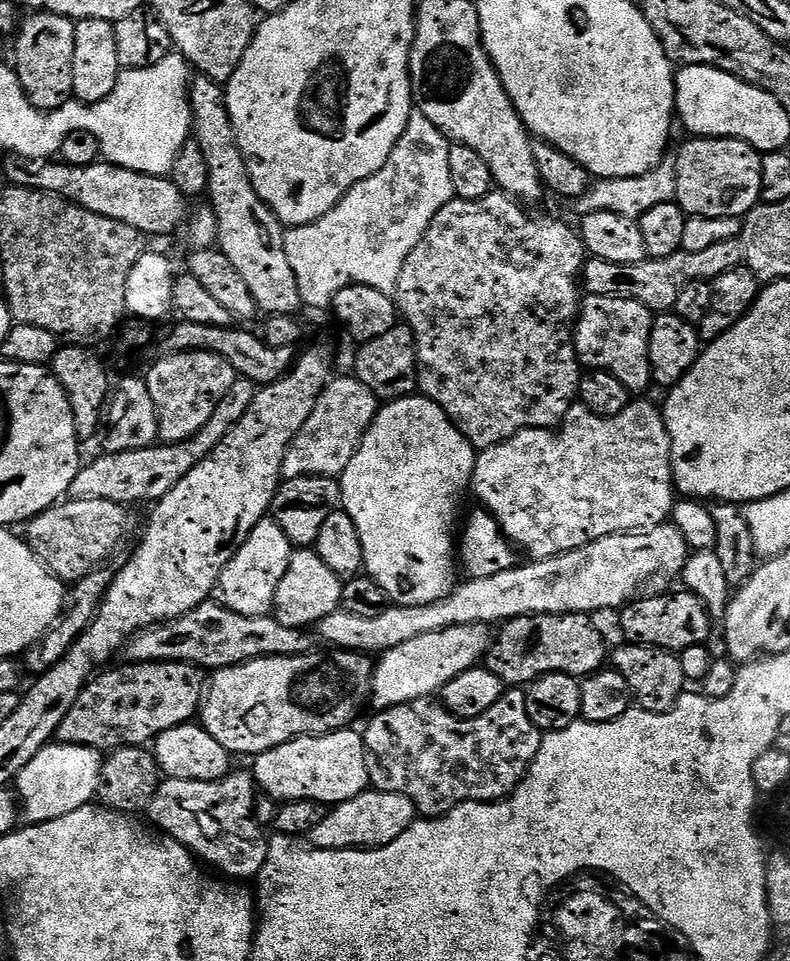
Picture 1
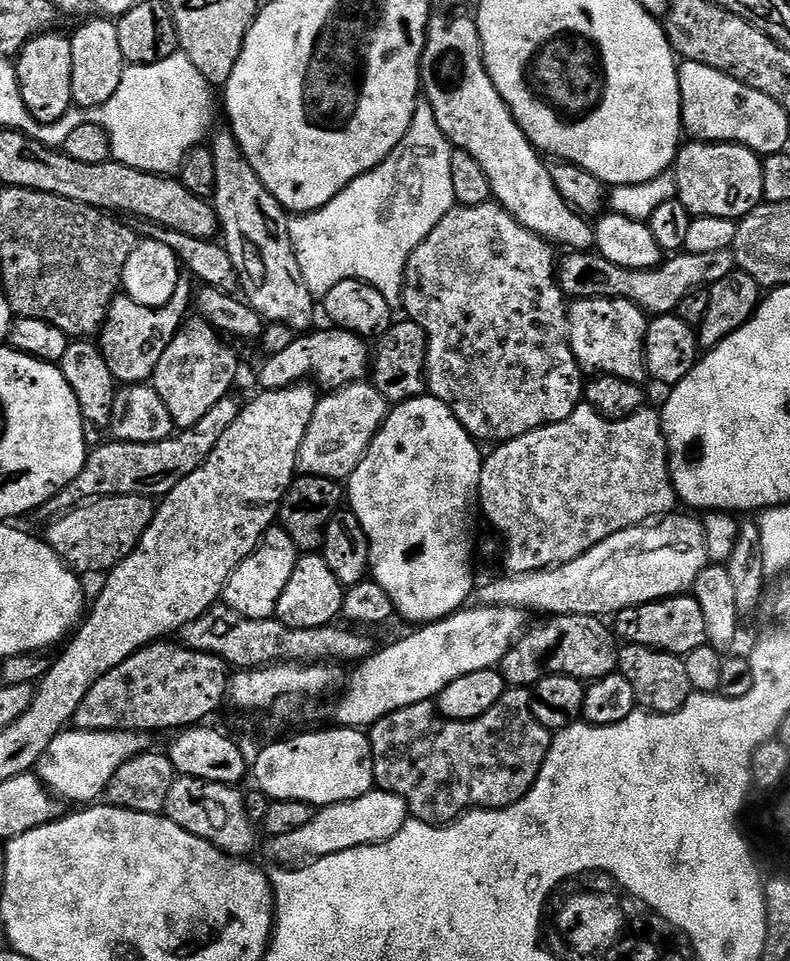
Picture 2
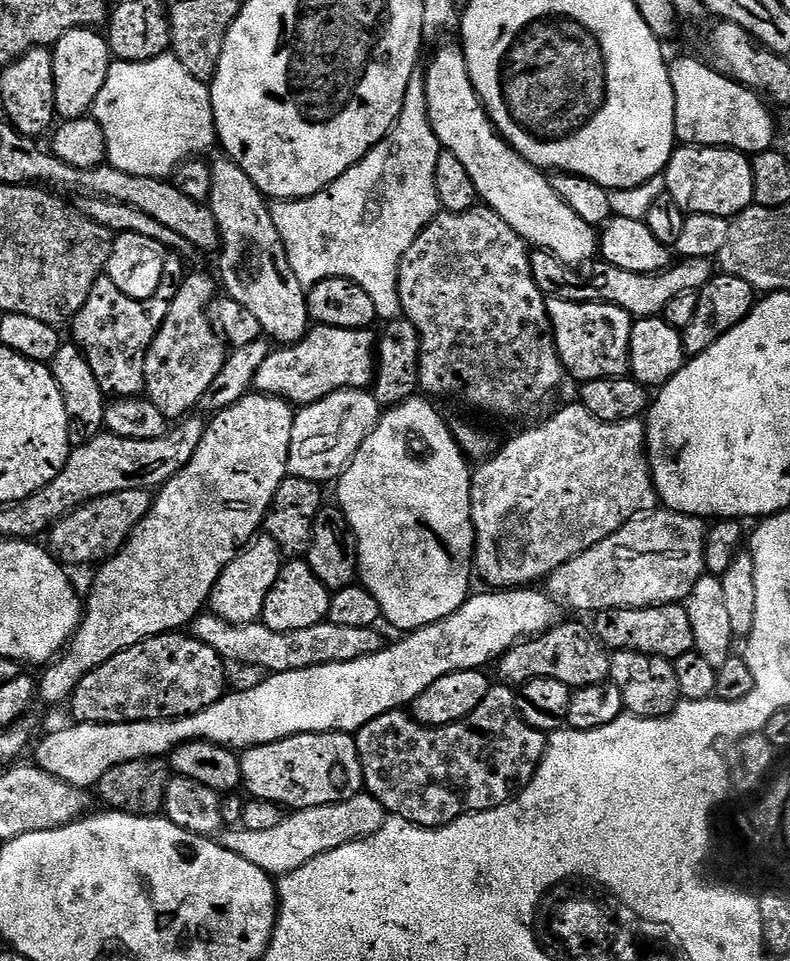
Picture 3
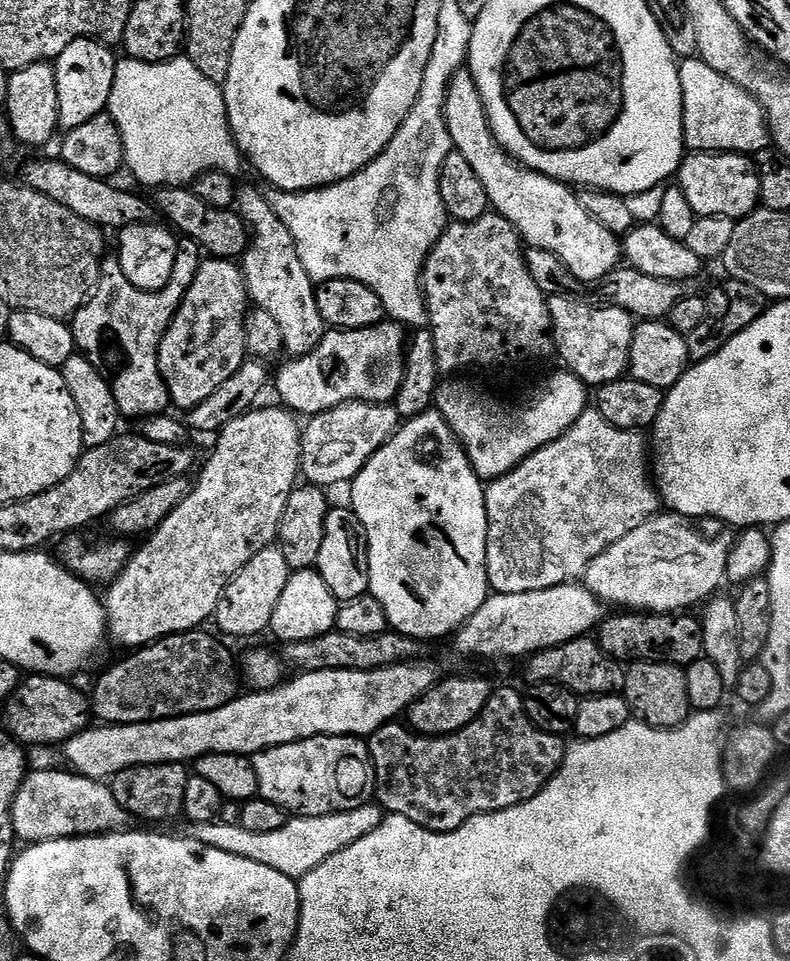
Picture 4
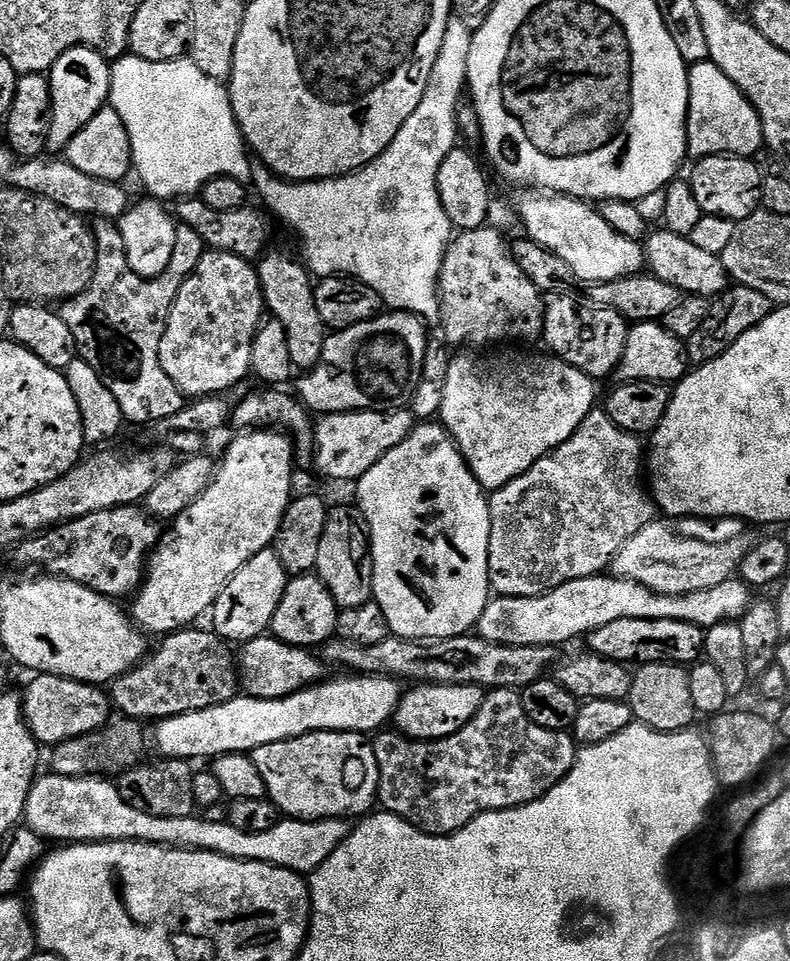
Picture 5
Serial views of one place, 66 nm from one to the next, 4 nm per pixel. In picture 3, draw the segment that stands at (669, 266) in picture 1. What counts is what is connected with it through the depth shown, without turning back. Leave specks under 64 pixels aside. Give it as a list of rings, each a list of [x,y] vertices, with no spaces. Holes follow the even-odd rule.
[[[536,250],[532,252],[532,263],[536,280],[545,297],[583,304],[616,304],[629,312],[633,318],[649,316],[663,317],[666,306],[678,298],[678,294],[700,292],[717,275],[718,268],[712,260],[681,259],[662,272],[631,272],[621,268],[603,266],[593,276],[583,276],[583,271],[573,265],[562,262],[552,252]],[[679,262],[681,264],[679,264]]]

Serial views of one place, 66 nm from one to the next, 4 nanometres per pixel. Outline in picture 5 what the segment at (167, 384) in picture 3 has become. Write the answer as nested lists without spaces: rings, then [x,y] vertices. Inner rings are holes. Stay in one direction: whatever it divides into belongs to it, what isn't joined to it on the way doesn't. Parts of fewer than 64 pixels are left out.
[[[205,251],[190,278],[182,282],[178,298],[174,298],[174,306],[168,312],[166,330],[160,343],[162,370],[170,374],[170,382],[174,382],[185,397],[215,397],[227,393],[227,388],[234,387],[244,375],[249,375],[253,336],[265,320],[264,291],[257,269],[249,261],[229,252]]]

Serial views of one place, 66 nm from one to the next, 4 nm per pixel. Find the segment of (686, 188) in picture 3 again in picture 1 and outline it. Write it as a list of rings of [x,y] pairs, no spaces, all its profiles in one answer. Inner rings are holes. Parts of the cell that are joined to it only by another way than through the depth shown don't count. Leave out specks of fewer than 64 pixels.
[[[721,136],[715,138],[688,138],[688,141],[680,148],[680,153],[674,156],[676,161],[676,198],[675,203],[679,204],[684,215],[701,216],[702,218],[730,218],[739,216],[741,218],[748,215],[757,204],[761,203],[760,191],[762,190],[762,155],[757,152],[756,147],[746,143],[744,140],[727,140]]]

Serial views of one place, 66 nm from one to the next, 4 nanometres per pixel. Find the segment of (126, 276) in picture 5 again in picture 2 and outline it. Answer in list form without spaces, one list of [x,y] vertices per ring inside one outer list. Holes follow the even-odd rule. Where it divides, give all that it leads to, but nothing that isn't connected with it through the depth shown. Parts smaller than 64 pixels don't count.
[[[123,294],[117,295],[113,300],[108,308],[108,317],[104,320],[98,347],[106,360],[106,366],[110,368],[110,374],[121,385],[127,386],[149,379],[148,344],[166,345],[178,331],[178,323],[170,313],[168,310],[138,306],[138,302]]]

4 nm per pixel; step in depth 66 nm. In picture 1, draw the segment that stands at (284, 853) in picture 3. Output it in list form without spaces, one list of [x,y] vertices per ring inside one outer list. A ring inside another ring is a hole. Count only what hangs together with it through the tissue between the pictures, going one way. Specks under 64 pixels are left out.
[[[369,790],[350,798],[346,802],[329,807],[326,818],[319,826],[314,826],[310,834],[310,844],[313,848],[325,848],[326,850],[342,850],[343,848],[385,848],[390,842],[394,842],[406,831],[415,820],[418,819],[416,804],[410,798],[393,792]]]

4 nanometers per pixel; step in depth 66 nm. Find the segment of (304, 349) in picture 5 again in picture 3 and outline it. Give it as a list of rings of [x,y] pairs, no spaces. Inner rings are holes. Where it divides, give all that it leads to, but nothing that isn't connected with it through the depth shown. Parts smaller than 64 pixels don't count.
[[[223,159],[212,164],[212,173],[216,178],[216,191],[210,207],[223,228],[225,247],[228,246],[228,252],[236,263],[236,280],[240,283],[241,292],[238,299],[241,304],[248,307],[250,314],[254,314],[261,320],[265,329],[270,330],[280,339],[281,345],[296,344],[308,335],[314,324],[312,311],[308,308],[309,289],[294,270],[288,253],[288,244],[278,230],[269,197],[260,192],[258,186],[254,186],[250,174],[246,174],[246,170],[242,170],[242,166],[238,166],[235,160]]]

